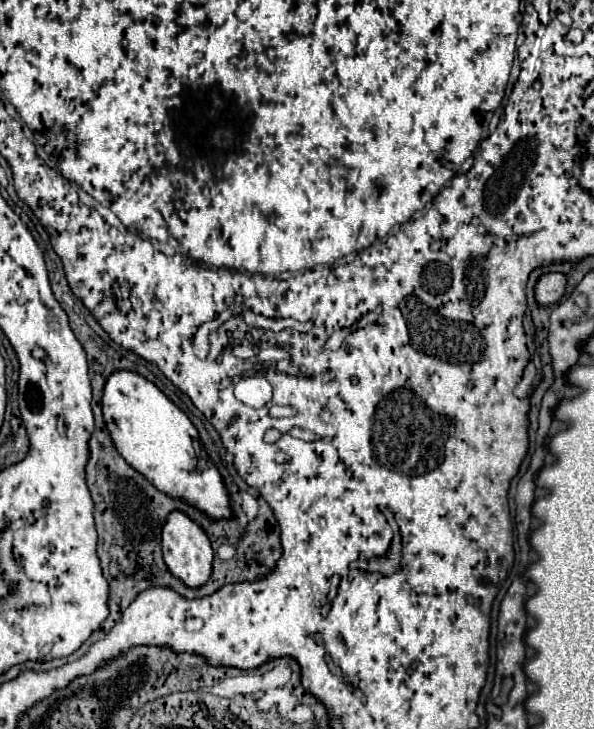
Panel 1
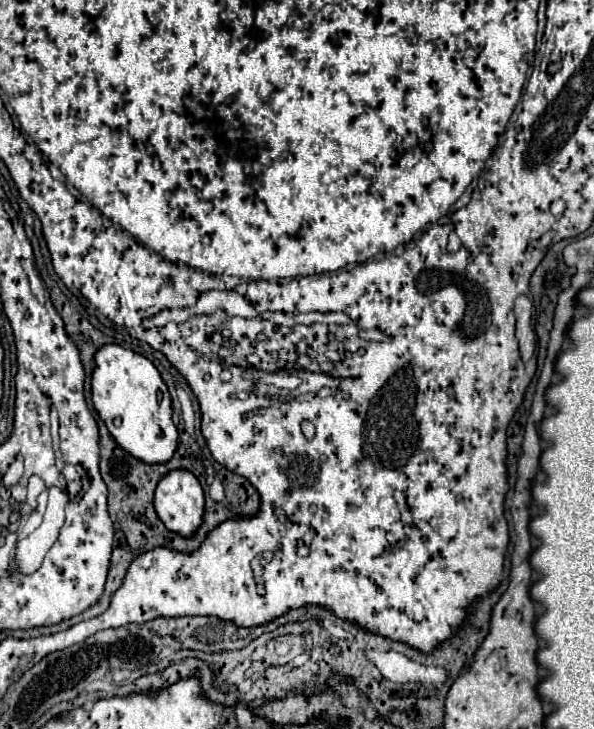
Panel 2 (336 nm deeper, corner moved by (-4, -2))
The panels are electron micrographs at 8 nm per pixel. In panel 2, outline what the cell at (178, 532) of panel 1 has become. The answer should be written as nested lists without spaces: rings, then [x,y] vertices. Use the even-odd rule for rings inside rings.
[[[187,469],[169,471],[155,489],[155,511],[167,529],[189,537],[203,521],[205,493]]]

